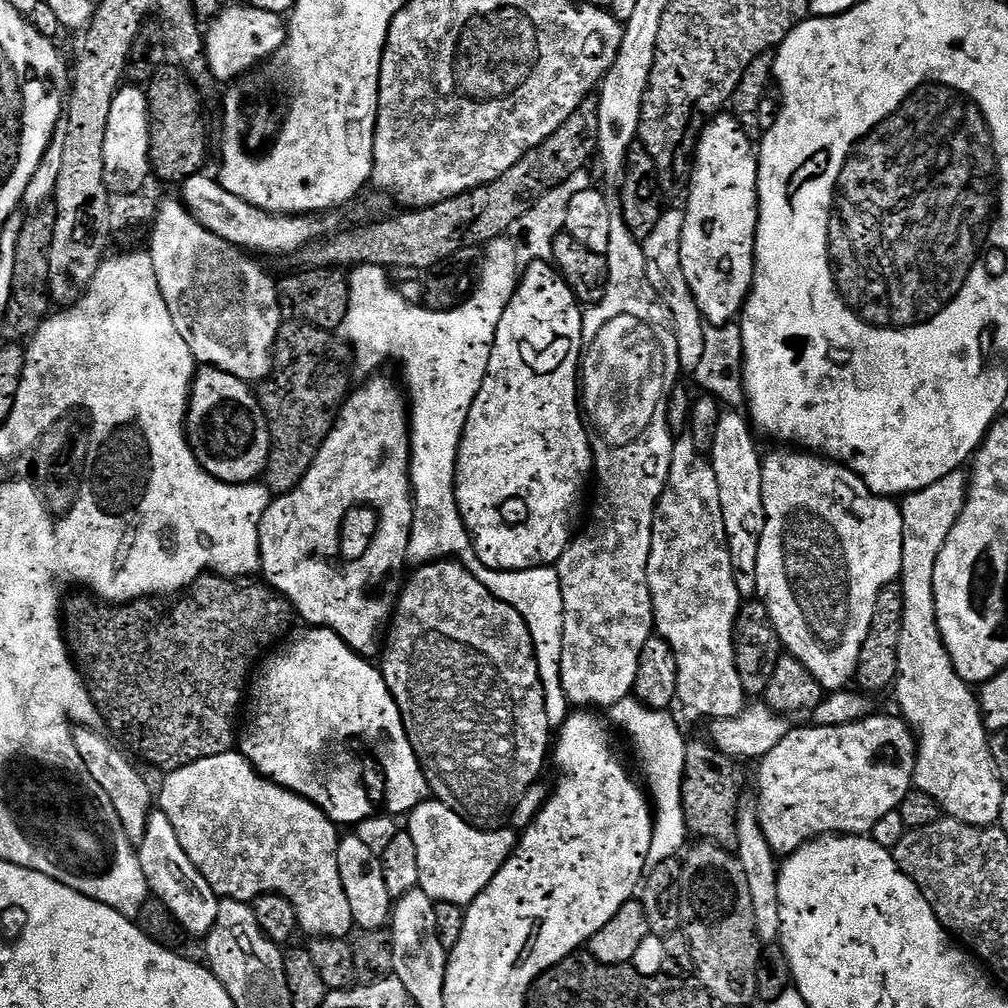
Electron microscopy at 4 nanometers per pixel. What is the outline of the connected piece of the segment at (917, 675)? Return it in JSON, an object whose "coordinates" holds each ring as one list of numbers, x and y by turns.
{"coordinates":[[963,471,951,472,946,474,946,478,938,478,938,482,922,490,907,493,900,504,904,541,898,583,900,592,904,595,904,609,894,693,896,692,896,704,900,707,899,715,908,721,908,727,913,733,918,734,915,787,930,794,930,798,938,802,945,817,975,828,987,828,999,821,1006,785,998,778,994,758,990,754,990,733,984,726,977,693,954,670,954,662,938,630,934,606,934,566,938,562,938,554,942,554,942,546,946,546,946,538,950,538,950,530,954,530,956,519,968,500,969,487,969,477]]}

